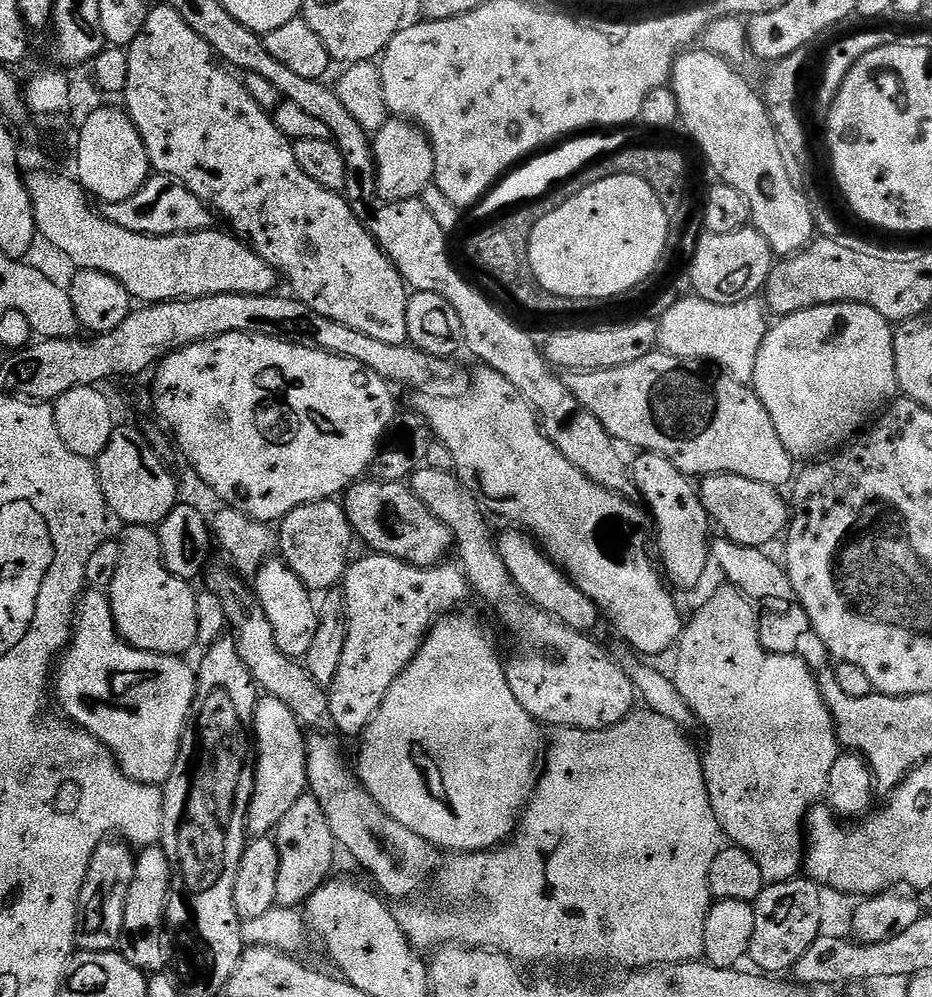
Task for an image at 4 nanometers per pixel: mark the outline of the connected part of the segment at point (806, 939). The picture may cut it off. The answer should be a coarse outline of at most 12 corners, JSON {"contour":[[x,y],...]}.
{"contour":[[821,885],[765,886],[747,959],[784,974],[821,936]]}

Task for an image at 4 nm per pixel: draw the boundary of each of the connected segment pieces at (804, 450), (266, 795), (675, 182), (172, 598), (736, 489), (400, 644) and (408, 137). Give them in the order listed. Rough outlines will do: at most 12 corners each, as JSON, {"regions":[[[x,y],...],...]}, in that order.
{"regions":[[[861,304],[769,327],[750,384],[793,461],[897,395],[893,325]],[[286,702],[254,706],[247,831],[268,836],[305,795],[306,732]],[[620,148],[468,240],[469,258],[532,312],[572,312],[530,266],[536,223],[586,186],[642,178],[669,229],[688,168],[672,148]],[[118,536],[110,589],[124,643],[183,657],[198,634],[197,589],[170,574],[160,537]],[[718,473],[699,481],[727,539],[767,549],[788,527],[781,489]],[[379,554],[344,573],[332,727],[359,737],[441,614],[455,563]],[[389,118],[372,136],[376,191],[414,200],[436,179],[424,129]]]}

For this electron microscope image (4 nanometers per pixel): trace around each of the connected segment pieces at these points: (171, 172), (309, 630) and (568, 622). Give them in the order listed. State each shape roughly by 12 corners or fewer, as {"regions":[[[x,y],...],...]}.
{"regions":[[[162,2],[123,107],[291,295],[386,346],[410,289]],[[265,560],[254,591],[278,650],[303,658],[318,608],[298,574]],[[519,527],[495,537],[524,599],[576,632],[596,603]]]}

